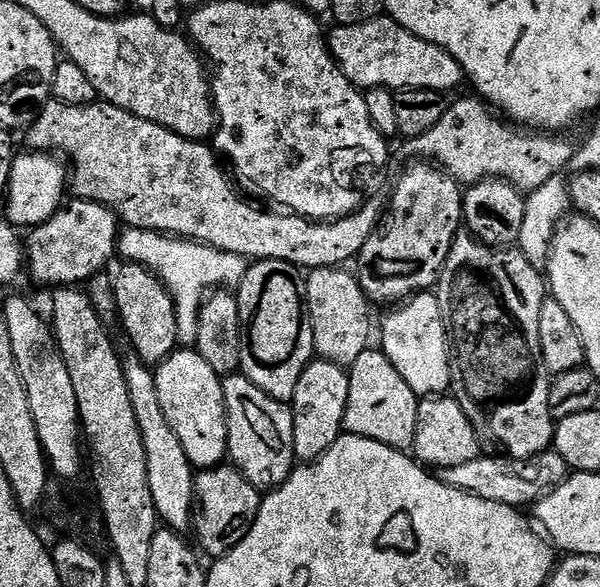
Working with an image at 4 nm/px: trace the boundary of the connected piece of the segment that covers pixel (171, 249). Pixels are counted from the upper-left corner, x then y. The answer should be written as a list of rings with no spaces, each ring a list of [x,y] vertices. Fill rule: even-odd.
[[[125,227],[120,233],[118,256],[121,261],[150,270],[164,283],[174,300],[174,310],[178,314],[178,338],[184,346],[196,343],[198,314],[205,296],[221,286],[239,285],[249,266],[249,261],[243,256],[226,254],[196,240],[181,240],[179,236],[165,236],[162,232],[130,227]]]

